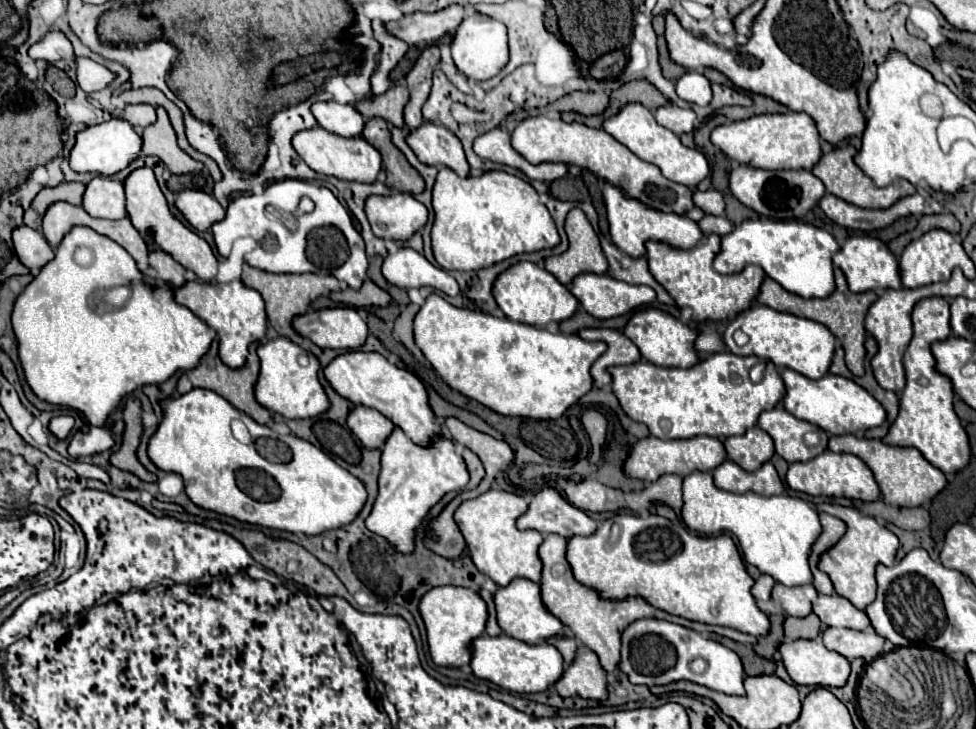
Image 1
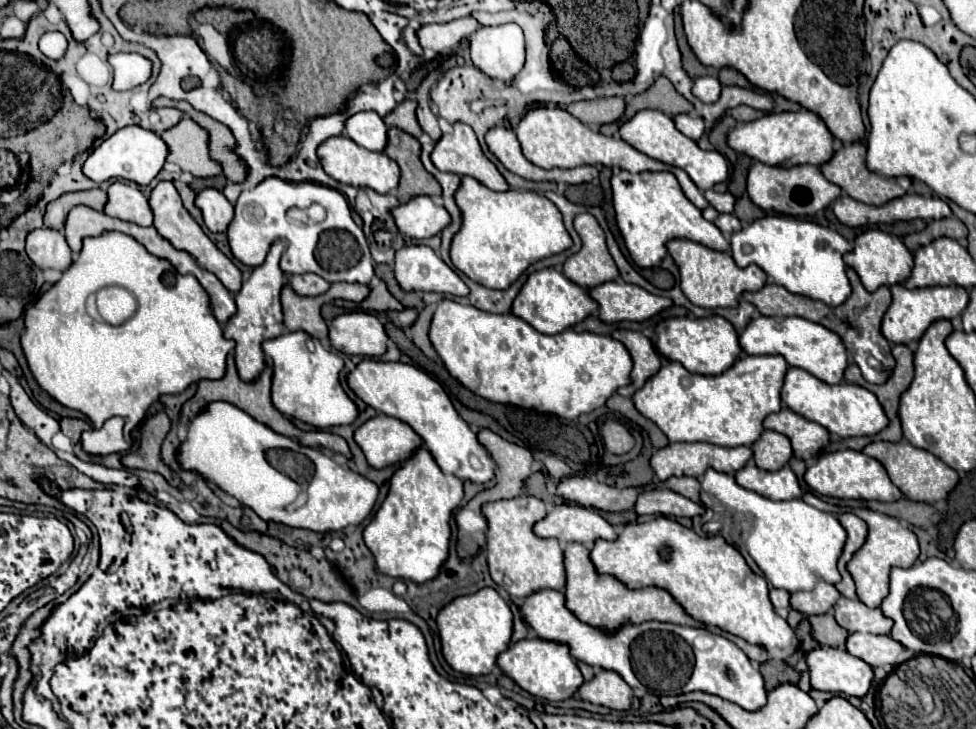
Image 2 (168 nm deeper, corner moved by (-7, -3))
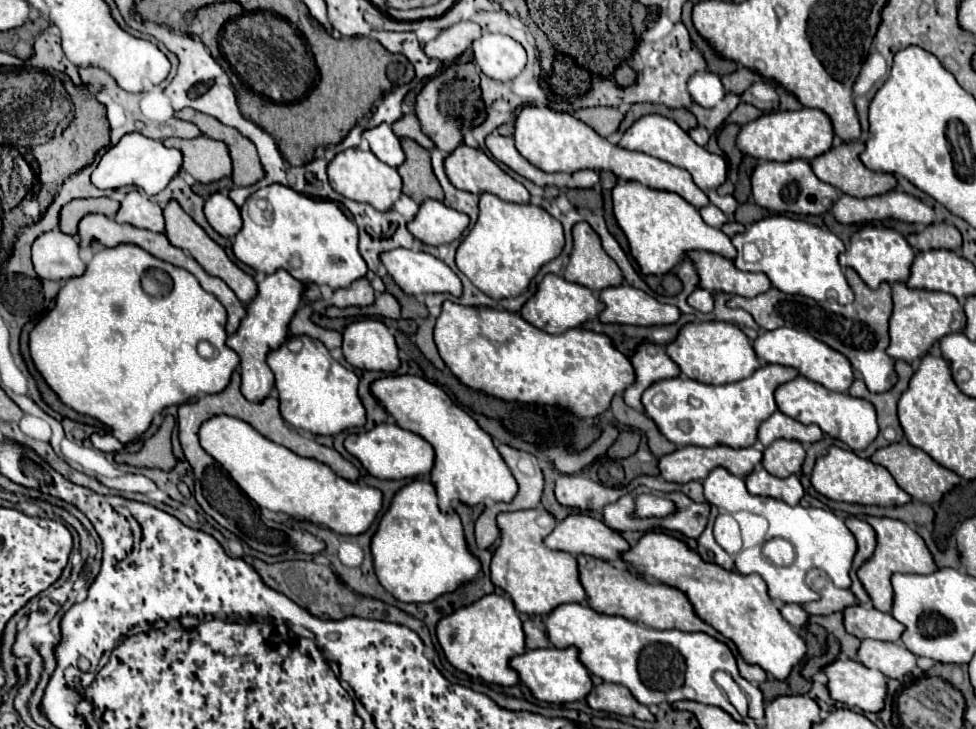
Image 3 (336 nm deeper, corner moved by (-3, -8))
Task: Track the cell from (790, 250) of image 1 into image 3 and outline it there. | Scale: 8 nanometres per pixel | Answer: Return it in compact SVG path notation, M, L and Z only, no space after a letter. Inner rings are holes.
M768 216L754 222L744 234L732 236L732 244L738 250L738 256L734 260L736 268L744 272L764 272L770 278L772 286L780 292L800 294L816 302L836 300L838 304L850 304L854 300L854 294L838 264L838 256L840 252L844 252L844 244L828 230L788 216ZM746 242L754 242L760 248L760 262L744 262L742 246Z

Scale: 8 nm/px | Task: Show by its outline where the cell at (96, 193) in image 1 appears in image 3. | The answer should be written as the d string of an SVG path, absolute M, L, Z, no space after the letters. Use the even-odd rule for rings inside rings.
M128 192L120 202L114 220L132 224L136 228L146 228L152 232L164 232L162 208L152 204L150 198L142 192Z

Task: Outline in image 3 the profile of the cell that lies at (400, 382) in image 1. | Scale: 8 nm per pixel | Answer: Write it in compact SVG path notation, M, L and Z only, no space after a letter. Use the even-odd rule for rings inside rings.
M402 374L378 378L372 382L370 390L378 404L396 420L400 428L414 432L432 444L434 466L430 480L436 486L442 512L450 512L454 500L474 506L486 498L494 502L510 502L514 498L518 486L506 462L498 454L492 438L476 424L472 416L456 406L456 402L438 384L420 376Z

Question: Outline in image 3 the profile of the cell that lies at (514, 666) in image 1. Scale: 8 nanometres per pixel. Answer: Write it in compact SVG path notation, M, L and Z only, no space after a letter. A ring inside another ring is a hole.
M536 648L526 650L524 654L518 654L510 660L510 668L518 672L520 682L524 682L530 688L530 694L536 700L552 702L552 704L564 704L582 700L588 696L592 688L590 672L578 662L578 650L576 648Z

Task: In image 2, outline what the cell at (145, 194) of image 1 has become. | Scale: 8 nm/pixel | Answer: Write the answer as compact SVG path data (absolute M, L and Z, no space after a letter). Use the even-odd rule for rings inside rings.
M168 181L158 183L158 187L150 195L150 207L154 211L154 227L158 229L158 233L164 239L168 239L176 249L188 251L198 261L198 265L208 269L210 273L214 273L224 283L224 287L228 291L238 293L238 289L242 287L242 271L210 241L210 237L194 221L194 217L188 213L188 209L184 209L182 199L180 199L180 195L178 195L178 191L176 191L176 187L172 183L168 183Z

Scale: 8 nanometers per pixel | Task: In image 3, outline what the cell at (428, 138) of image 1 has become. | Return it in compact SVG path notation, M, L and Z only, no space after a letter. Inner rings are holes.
M460 144L452 154L448 154L448 156L444 158L444 170L446 170L448 180L450 180L456 188L466 190L466 192L472 192L472 194L492 192L492 194L496 194L498 198L506 200L506 202L518 202L518 204L526 204L528 198L530 198L528 190L526 190L520 182L516 182L514 178L510 178L506 172L502 172L494 160L490 160L482 150L470 148L470 146L466 146L466 144Z

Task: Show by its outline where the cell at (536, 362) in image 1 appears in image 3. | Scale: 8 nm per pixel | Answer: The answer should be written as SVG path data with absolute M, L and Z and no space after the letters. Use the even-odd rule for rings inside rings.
M454 302L442 304L442 314L436 320L434 342L438 346L440 358L452 370L452 374L472 390L486 392L498 400L526 402L526 404L546 404L572 412L578 418L594 418L608 410L612 398L624 392L636 382L636 372L632 362L612 344L604 334L572 328L564 334L542 332L518 314L488 307L460 306Z

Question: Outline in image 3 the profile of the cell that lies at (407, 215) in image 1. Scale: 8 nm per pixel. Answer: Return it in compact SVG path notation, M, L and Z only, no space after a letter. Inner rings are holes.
M426 200L420 204L414 220L408 222L408 232L430 246L450 244L468 228L468 216L446 208L438 200Z

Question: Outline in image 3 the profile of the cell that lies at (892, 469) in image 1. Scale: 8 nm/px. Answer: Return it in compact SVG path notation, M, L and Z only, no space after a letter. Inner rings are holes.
M896 442L896 444L890 444L890 446L886 446L886 448L880 448L880 450L876 450L876 452L870 456L870 460L872 460L874 464L884 466L884 468L894 476L896 484L898 484L906 494L910 494L914 500L924 502L924 504L936 504L936 502L940 502L942 496L944 496L948 490L952 490L952 488L958 484L958 480L960 480L960 476L956 476L954 472L946 470L944 466L940 466L938 462L934 462L924 450L914 448L914 446L910 446L908 442Z

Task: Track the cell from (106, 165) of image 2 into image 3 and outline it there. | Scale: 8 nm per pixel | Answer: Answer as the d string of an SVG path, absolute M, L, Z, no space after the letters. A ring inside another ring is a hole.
M130 132L120 138L120 142L100 158L90 180L98 188L120 188L120 186L138 186L146 194L158 194L168 186L168 182L180 172L182 154L176 148L166 148L160 140L146 138L140 132Z

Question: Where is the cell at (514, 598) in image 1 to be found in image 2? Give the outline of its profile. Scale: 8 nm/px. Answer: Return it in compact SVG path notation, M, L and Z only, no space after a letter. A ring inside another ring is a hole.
M542 589L526 597L522 613L526 615L526 625L534 629L540 639L566 643L576 661L594 669L616 671L630 687L646 689L658 697L704 691L732 701L746 711L758 711L766 705L766 689L760 671L750 663L740 647L722 635L662 621L646 621L642 625L624 623L614 633L606 633L600 627L582 623L572 611L568 611L566 595L552 589ZM726 669L734 673L732 679L726 675Z

